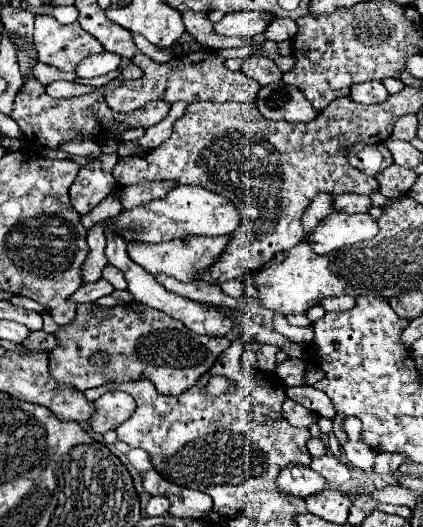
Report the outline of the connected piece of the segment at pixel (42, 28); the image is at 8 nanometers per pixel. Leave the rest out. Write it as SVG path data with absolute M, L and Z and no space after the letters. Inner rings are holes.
M35 16L33 42L39 62L65 72L73 72L83 58L105 50L79 22L59 24L51 16Z

